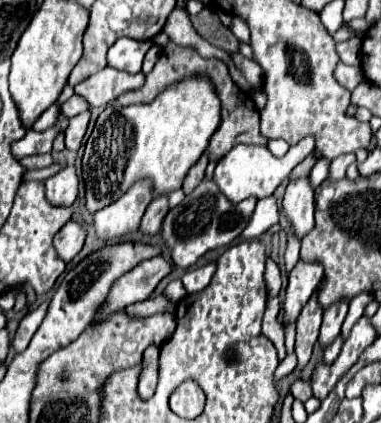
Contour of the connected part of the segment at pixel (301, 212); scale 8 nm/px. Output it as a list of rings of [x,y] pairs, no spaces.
[[[308,177],[288,183],[282,205],[290,229],[298,239],[314,229],[314,189],[310,187]]]

